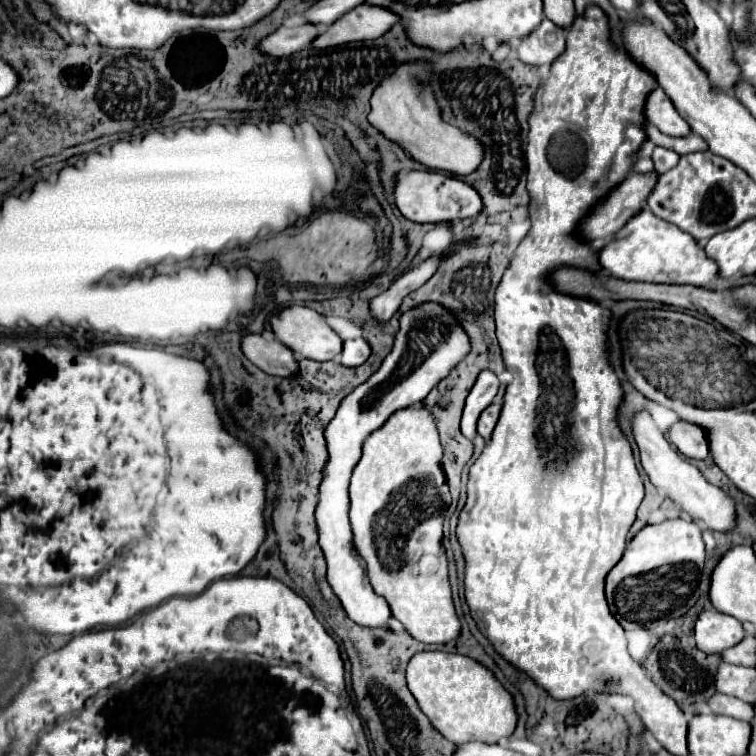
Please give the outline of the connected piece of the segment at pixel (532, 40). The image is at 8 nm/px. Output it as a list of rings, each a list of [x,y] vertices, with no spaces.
[[[544,19],[530,35],[520,39],[518,59],[532,65],[550,65],[566,45],[566,29]]]

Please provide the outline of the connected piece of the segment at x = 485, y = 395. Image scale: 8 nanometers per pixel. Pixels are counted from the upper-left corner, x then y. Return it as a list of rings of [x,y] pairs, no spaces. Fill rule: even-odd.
[[[484,371],[480,373],[480,379],[476,381],[476,385],[472,387],[466,405],[464,405],[464,413],[462,413],[462,423],[460,423],[460,431],[466,439],[474,439],[476,437],[478,415],[482,413],[484,407],[488,407],[498,391],[498,377],[492,371]]]

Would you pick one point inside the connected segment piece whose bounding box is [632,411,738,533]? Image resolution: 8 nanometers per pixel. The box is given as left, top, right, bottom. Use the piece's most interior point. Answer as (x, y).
(671, 472)

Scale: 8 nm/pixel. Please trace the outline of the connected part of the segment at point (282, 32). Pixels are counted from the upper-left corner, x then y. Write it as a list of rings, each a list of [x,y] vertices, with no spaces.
[[[304,23],[298,27],[280,27],[264,39],[264,53],[272,53],[276,57],[292,55],[312,45],[316,37],[318,37],[318,25],[312,23]]]

